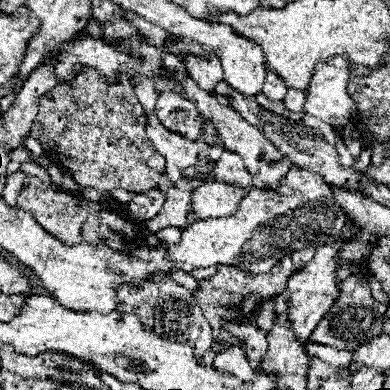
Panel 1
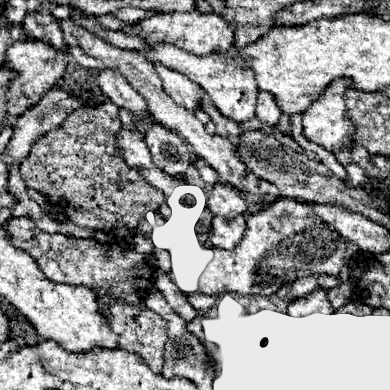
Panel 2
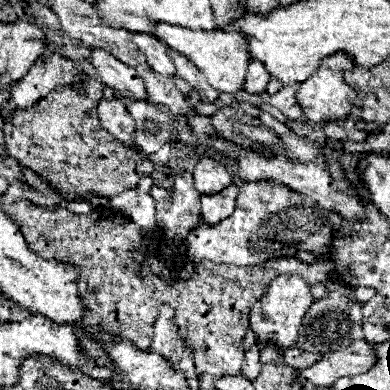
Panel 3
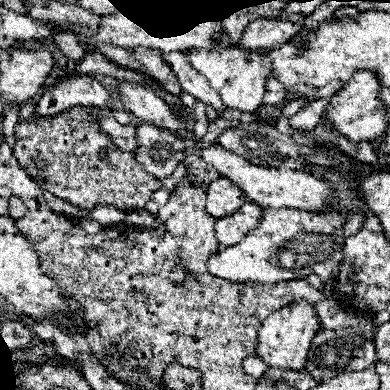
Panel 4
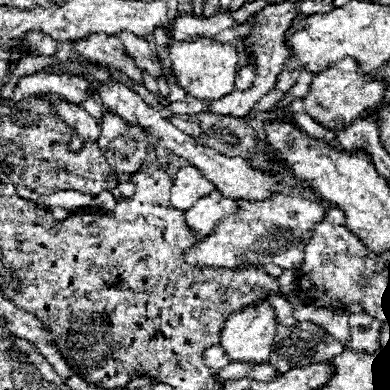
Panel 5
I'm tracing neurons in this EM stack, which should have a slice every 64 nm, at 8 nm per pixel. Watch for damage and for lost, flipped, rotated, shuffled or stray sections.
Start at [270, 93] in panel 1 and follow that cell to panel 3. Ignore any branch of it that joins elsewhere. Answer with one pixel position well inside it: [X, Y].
[256, 83]

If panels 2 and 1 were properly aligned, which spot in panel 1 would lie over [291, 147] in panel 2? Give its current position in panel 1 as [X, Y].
[300, 120]

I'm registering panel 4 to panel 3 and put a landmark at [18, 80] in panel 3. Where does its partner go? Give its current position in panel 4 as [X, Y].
[33, 100]

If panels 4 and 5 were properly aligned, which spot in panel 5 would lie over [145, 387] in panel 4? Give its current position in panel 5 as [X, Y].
[113, 377]

